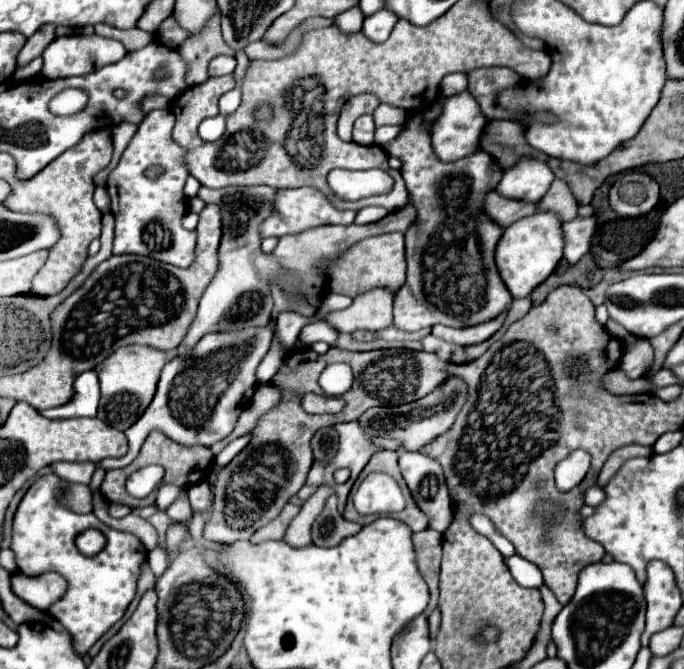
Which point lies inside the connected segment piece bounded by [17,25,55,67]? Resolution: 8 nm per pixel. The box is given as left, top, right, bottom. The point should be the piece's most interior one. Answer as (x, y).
(38, 41)

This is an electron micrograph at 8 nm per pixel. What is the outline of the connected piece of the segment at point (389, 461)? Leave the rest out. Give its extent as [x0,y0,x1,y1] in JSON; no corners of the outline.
[363,453,399,477]

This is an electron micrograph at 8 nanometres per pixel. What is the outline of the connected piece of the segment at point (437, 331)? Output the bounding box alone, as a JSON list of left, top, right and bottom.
[431,311,507,345]

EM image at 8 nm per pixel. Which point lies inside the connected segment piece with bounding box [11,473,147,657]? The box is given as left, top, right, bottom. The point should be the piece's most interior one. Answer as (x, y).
(100, 587)

